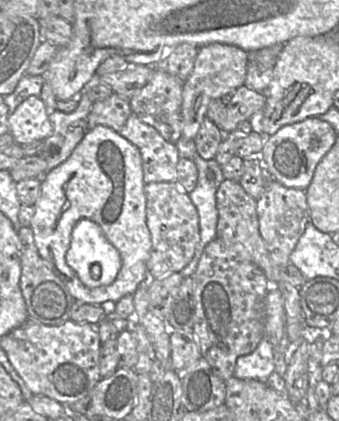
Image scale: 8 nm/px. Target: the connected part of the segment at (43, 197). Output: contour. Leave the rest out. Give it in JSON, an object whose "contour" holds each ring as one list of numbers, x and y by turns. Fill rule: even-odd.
{"contour":[[98,125,88,129,72,154,63,163,46,172,41,178,40,194,33,205,34,215,30,228,34,243,47,267,59,277,76,302,111,307,125,295,133,295,139,285,149,281,147,261,151,250,151,235,146,223,146,196,144,193,142,158,139,149,113,129],[82,219,97,224,106,239,119,251,121,268,116,279,106,286,86,287,67,265,65,255,70,246,74,226]]}

